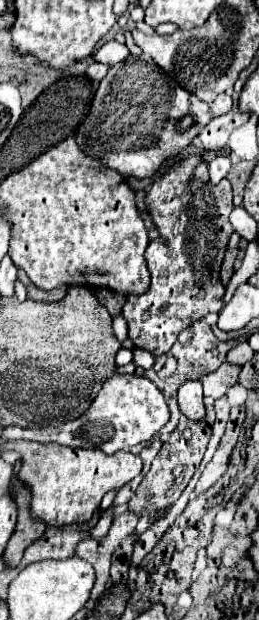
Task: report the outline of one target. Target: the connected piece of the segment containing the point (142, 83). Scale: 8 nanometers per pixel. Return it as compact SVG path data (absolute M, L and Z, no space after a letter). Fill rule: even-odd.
M130 55L124 63L110 67L108 75L100 81L90 113L76 133L76 143L84 147L88 155L104 159L104 163L120 175L144 179L152 177L166 161L178 157L214 117L230 109L230 95L222 93L214 103L206 105L196 99L196 95L184 91L168 73L160 71L148 55ZM184 115L194 115L194 125L188 131L178 129Z

